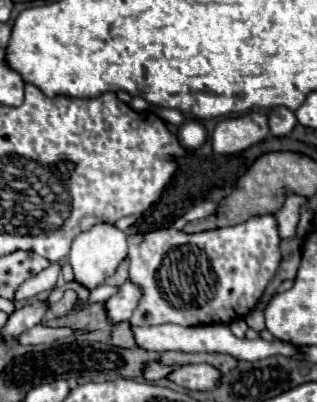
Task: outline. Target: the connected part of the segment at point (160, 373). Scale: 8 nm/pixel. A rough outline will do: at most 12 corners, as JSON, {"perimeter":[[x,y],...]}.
{"perimeter":[[151,363],[145,377],[151,381],[165,379],[175,367]]}

